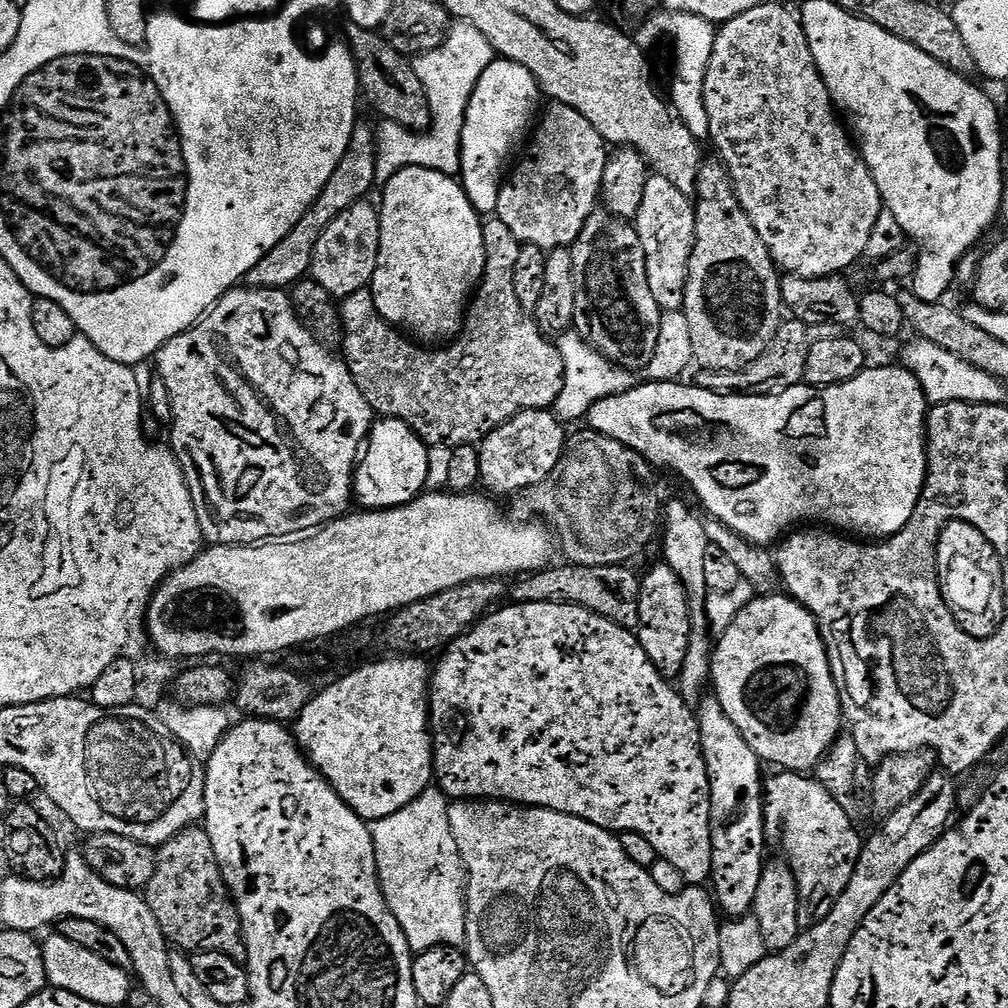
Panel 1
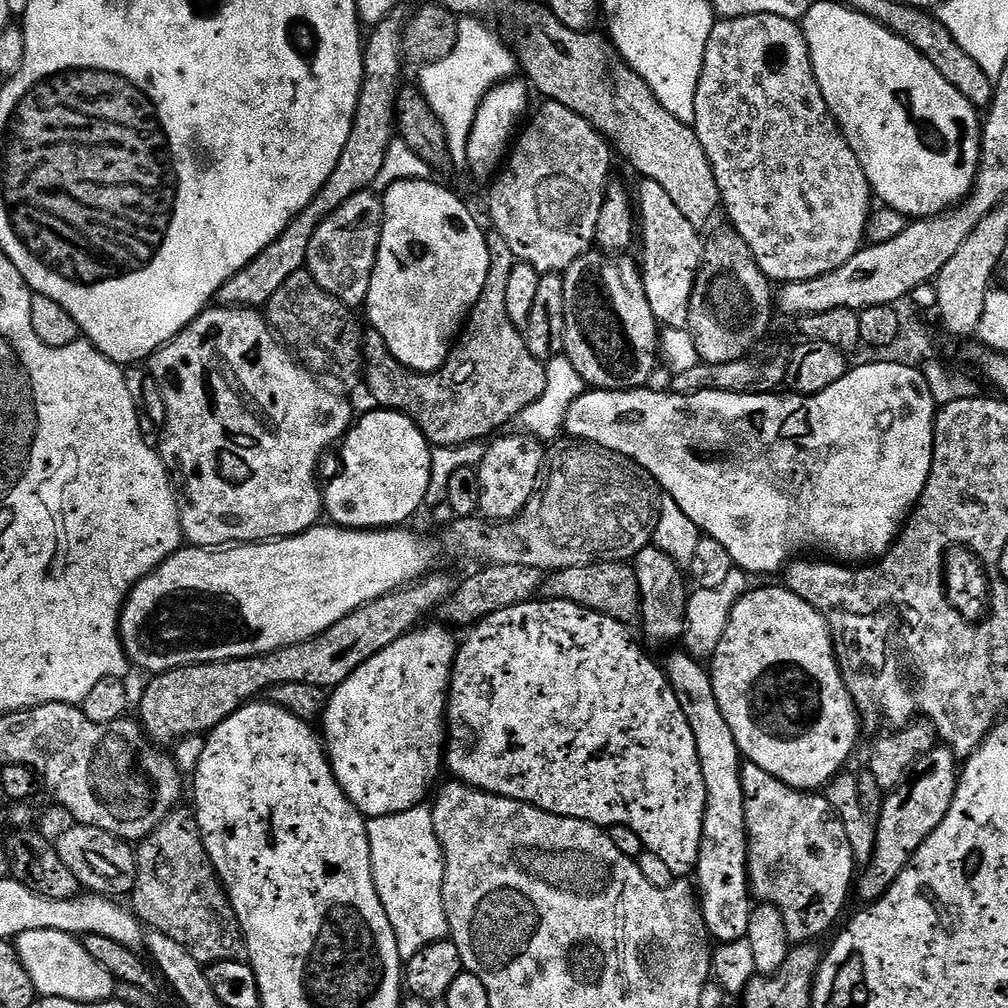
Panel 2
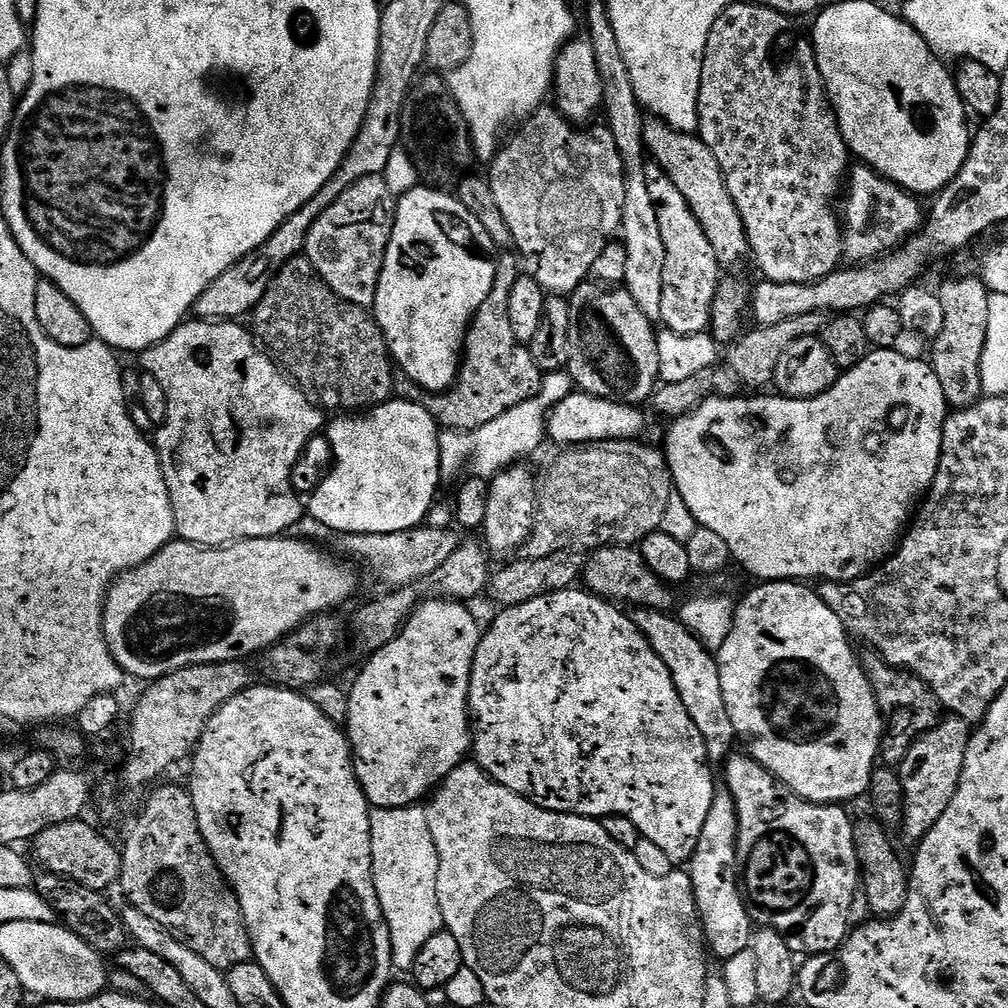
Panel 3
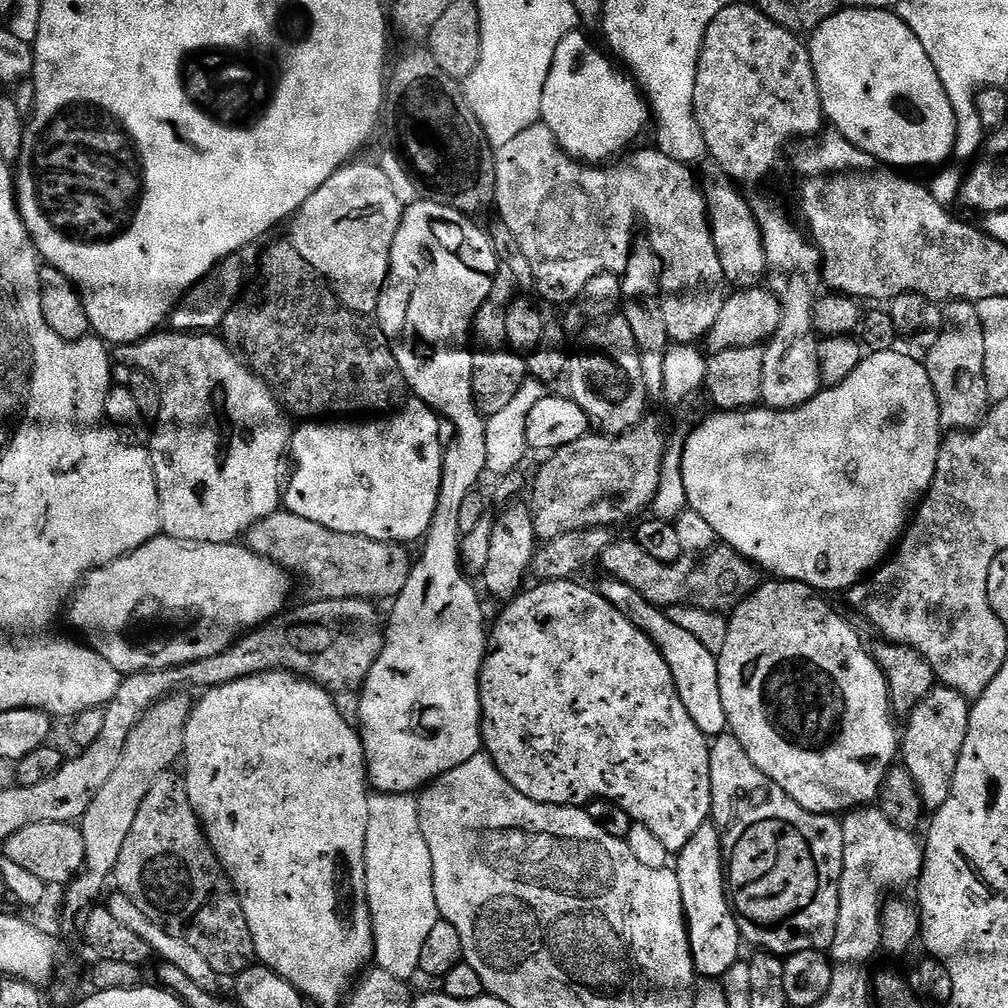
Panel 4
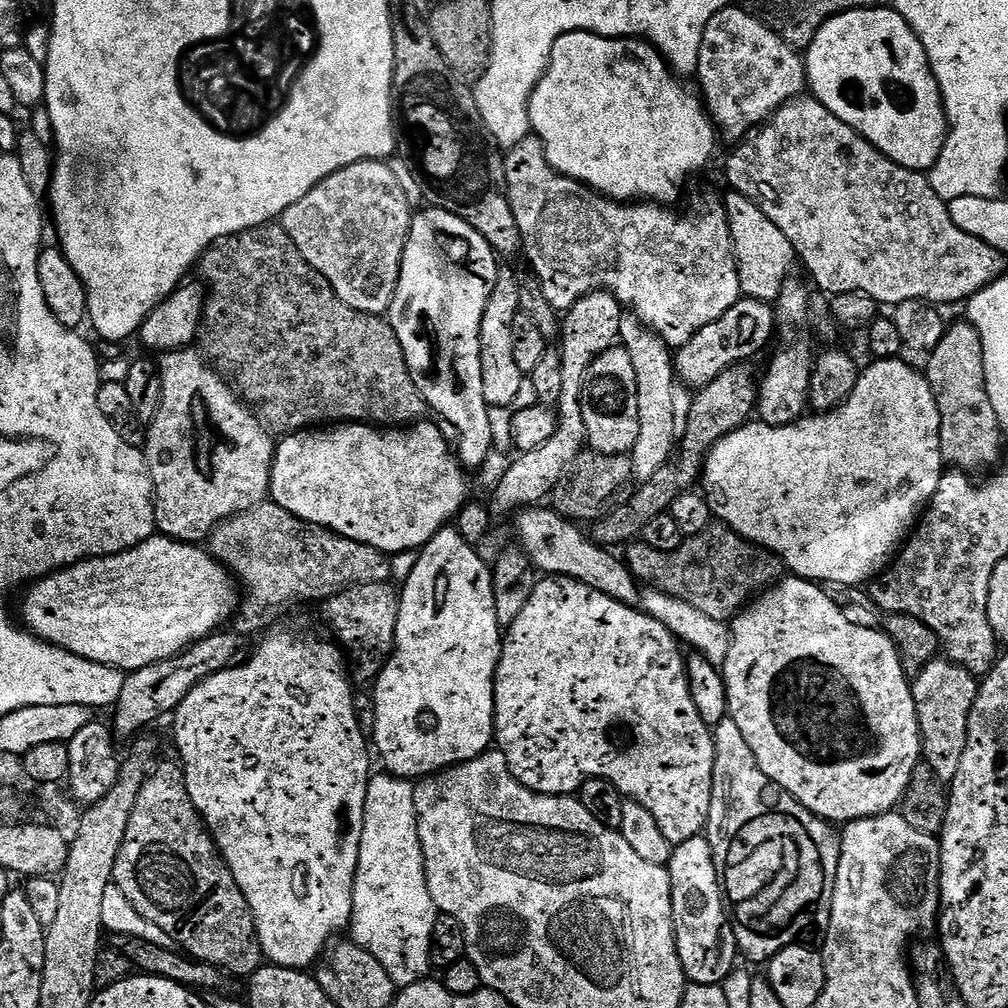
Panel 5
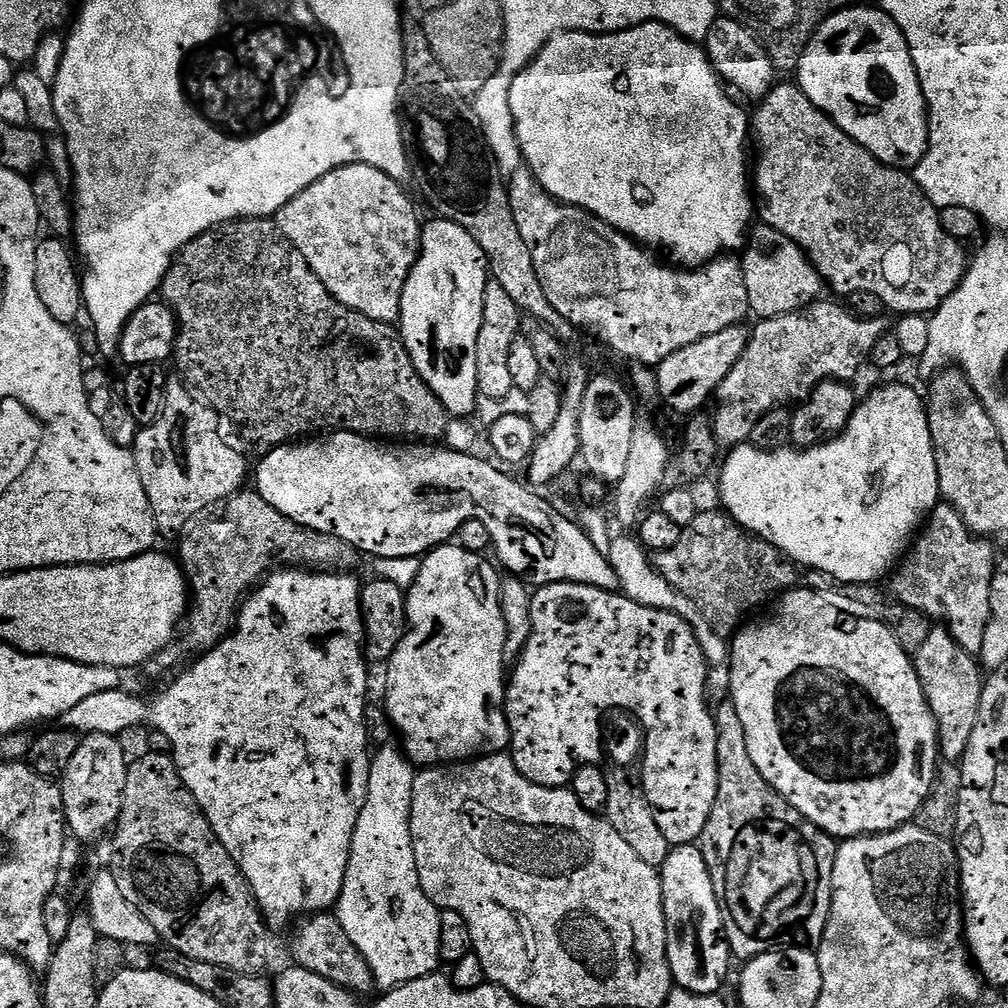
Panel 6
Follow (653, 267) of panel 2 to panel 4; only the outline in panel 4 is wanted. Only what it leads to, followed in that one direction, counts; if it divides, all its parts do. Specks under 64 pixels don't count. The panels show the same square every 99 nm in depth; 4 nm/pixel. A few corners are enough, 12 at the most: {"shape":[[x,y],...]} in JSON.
{"shape":[[648,156],[646,239],[669,337],[707,337],[726,299],[689,165]]}

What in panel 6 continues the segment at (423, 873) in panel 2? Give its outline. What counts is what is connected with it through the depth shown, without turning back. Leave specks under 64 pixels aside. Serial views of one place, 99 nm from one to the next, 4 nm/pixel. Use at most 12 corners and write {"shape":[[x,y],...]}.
{"shape":[[377,747],[334,914],[376,988],[441,967],[417,769]]}

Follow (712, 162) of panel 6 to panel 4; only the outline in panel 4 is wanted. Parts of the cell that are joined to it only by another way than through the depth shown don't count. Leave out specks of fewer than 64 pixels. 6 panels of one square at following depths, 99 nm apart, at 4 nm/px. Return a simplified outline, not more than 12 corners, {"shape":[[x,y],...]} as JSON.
{"shape":[[582,32],[558,42],[540,120],[600,166],[643,134],[639,83]]}

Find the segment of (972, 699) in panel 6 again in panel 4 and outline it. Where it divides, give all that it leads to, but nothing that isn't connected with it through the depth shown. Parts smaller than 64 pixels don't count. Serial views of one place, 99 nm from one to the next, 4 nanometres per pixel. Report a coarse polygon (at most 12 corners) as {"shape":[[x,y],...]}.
{"shape":[[937,686],[906,717],[902,764],[925,809],[950,798],[970,702]]}

